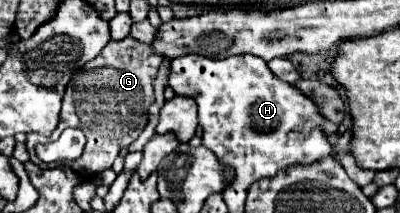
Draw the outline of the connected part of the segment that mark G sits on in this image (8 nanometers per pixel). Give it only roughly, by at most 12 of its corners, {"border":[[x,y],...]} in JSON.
{"border":[[110,40],[70,80],[60,124],[88,144],[64,164],[94,178],[148,122],[162,56]]}

